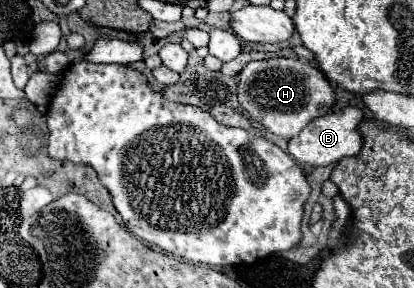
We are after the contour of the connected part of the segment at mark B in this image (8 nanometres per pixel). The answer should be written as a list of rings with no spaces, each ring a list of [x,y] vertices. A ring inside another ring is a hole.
[[[344,108],[340,112],[316,118],[296,138],[288,140],[288,154],[300,164],[308,164],[308,166],[328,166],[342,160],[344,156],[350,154],[354,156],[362,146],[362,138],[358,136],[360,120],[362,120],[362,110],[358,108]]]

